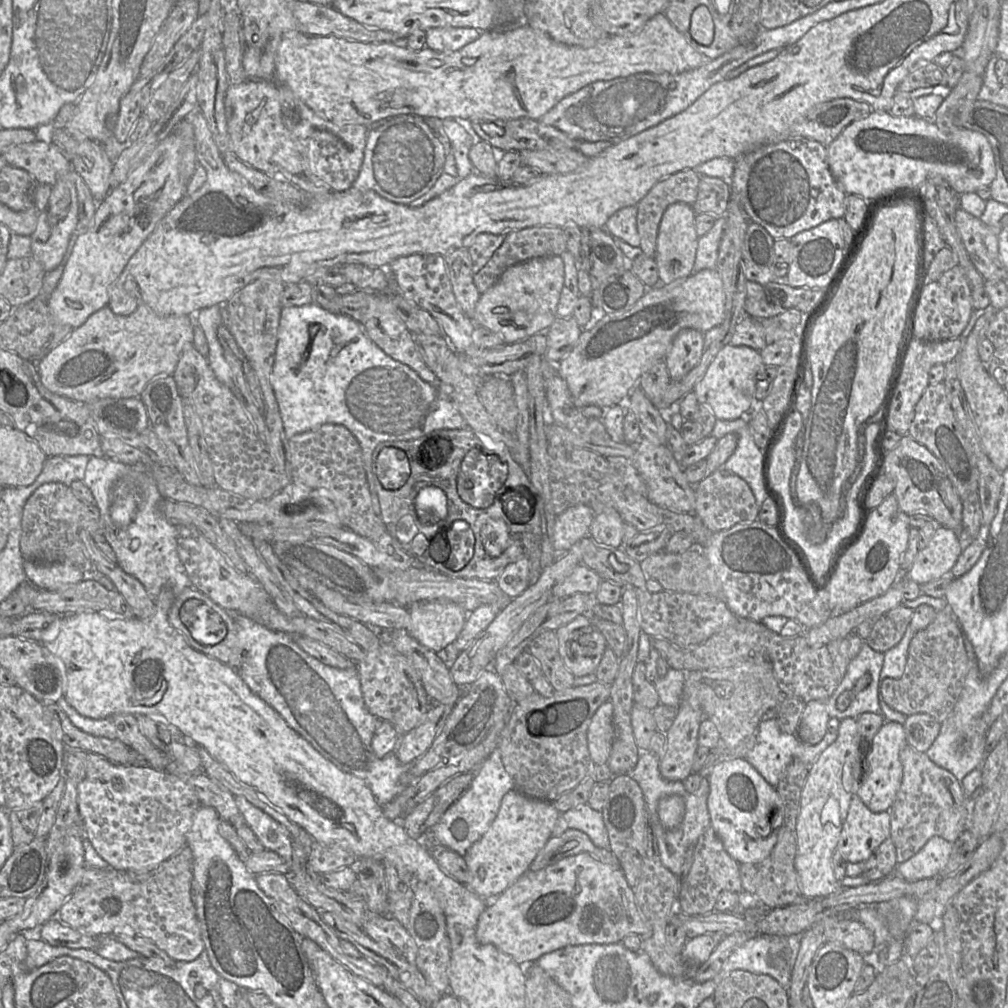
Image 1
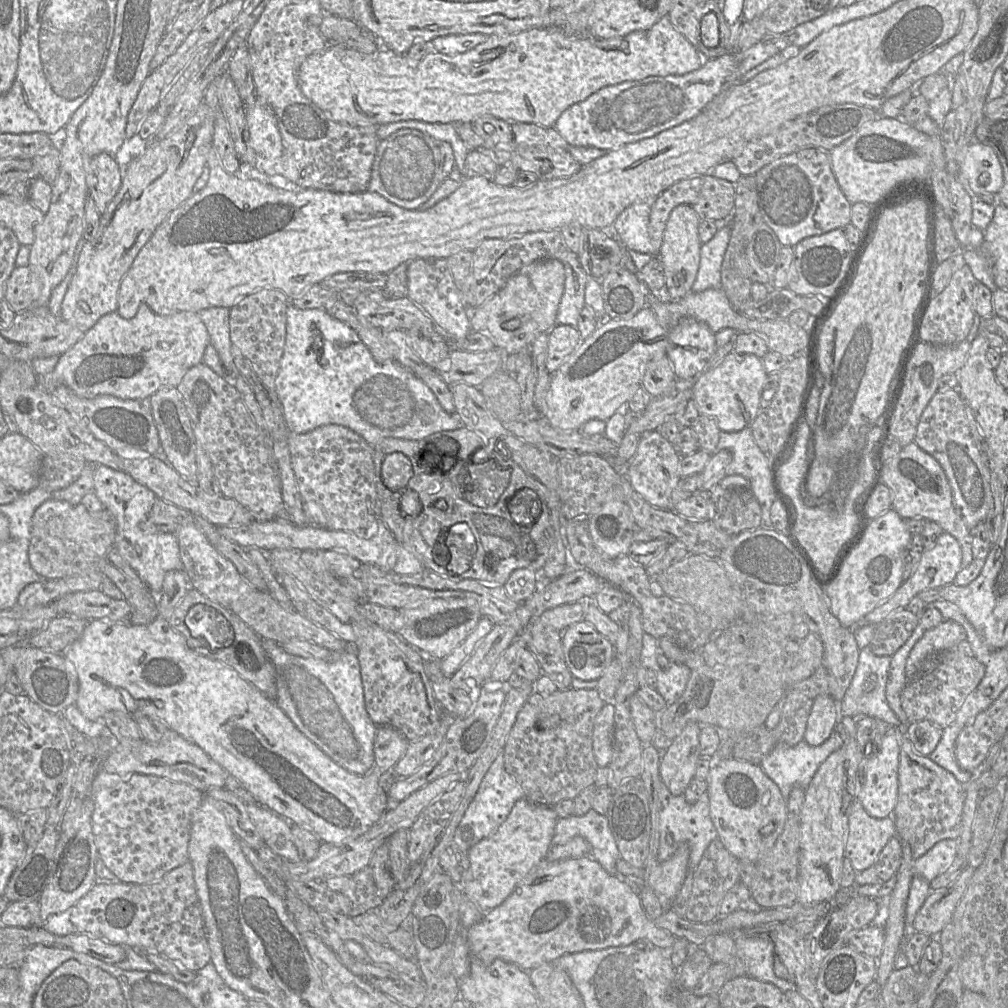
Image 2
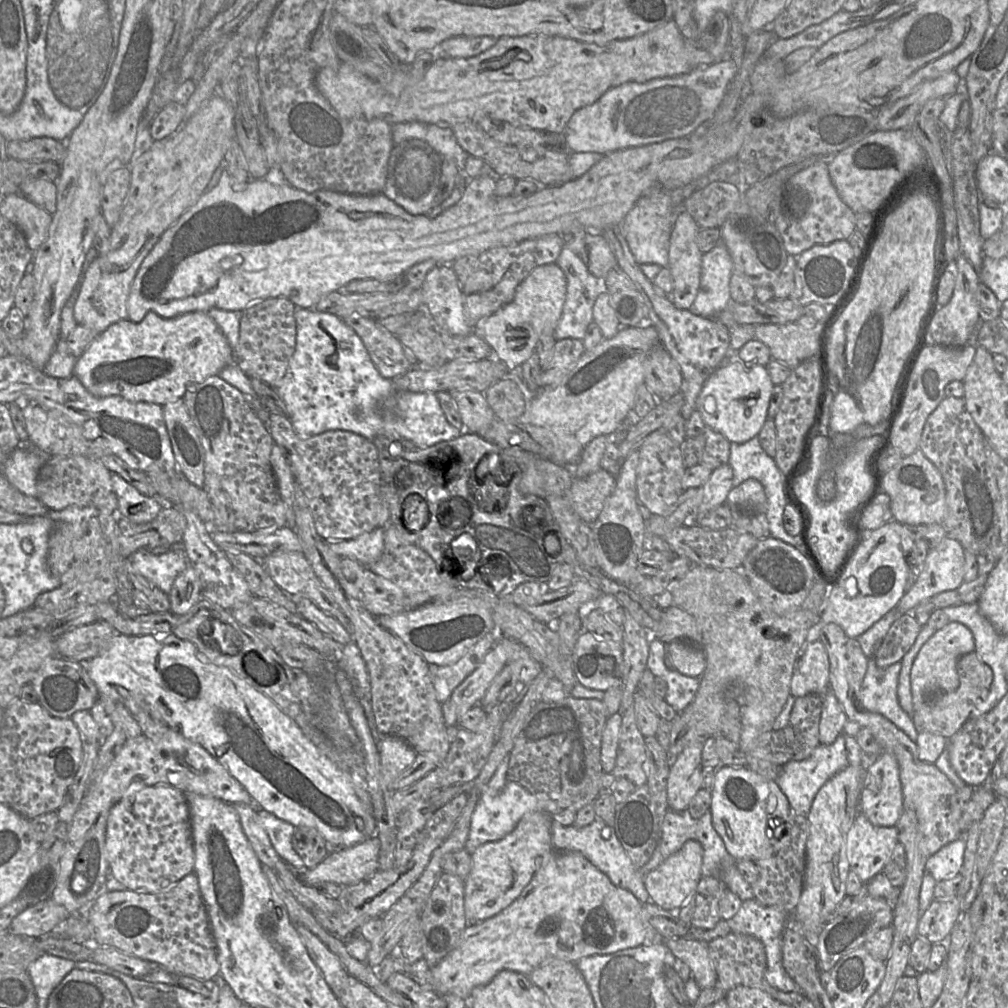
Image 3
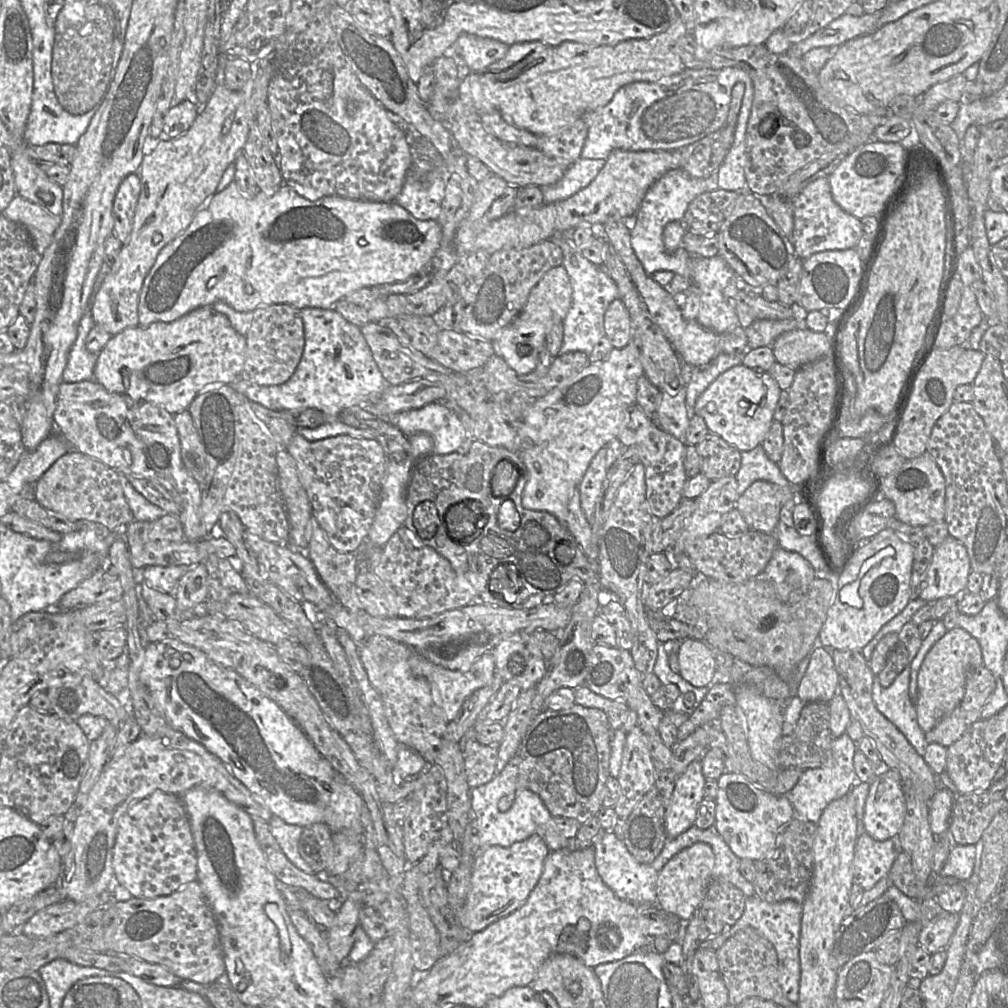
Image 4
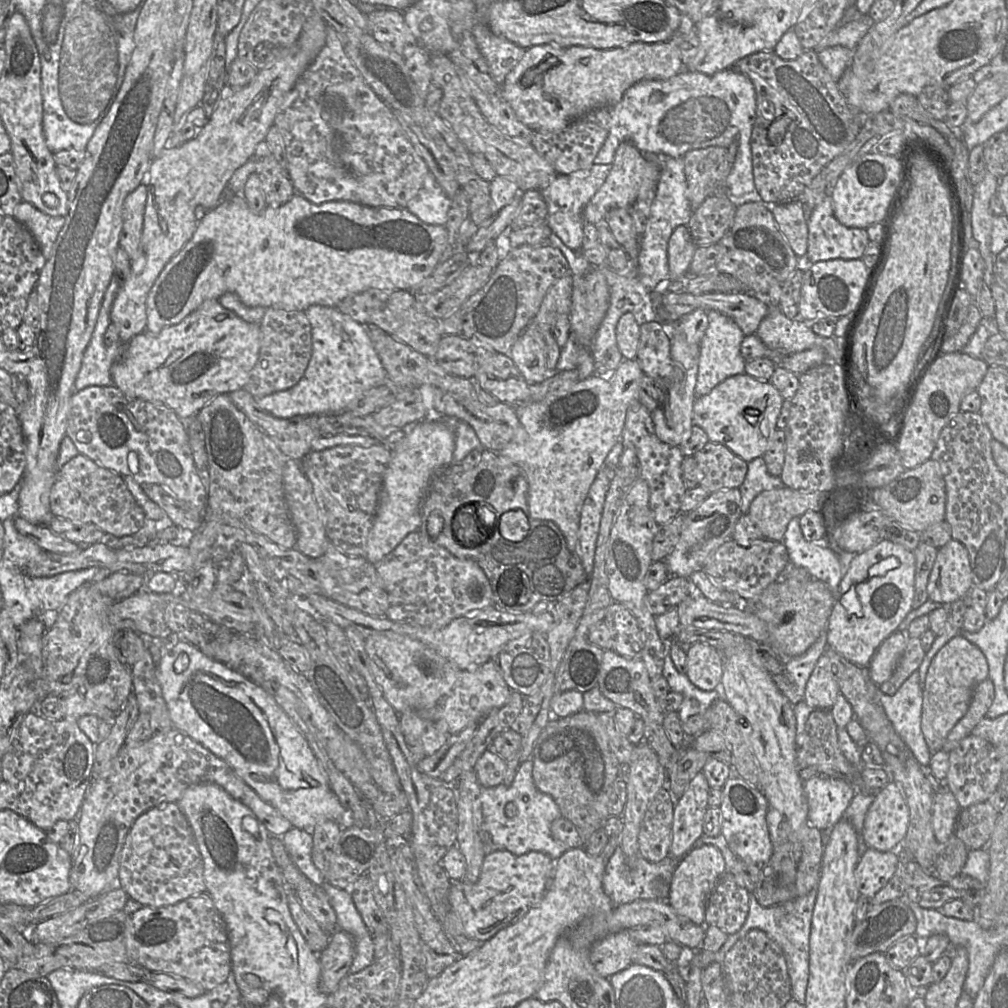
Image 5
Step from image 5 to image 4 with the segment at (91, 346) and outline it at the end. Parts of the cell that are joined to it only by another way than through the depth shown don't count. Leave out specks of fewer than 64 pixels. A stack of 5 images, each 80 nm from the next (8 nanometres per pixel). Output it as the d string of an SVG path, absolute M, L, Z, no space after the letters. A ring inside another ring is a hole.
M87 312L79 323L77 339L69 352L63 372L63 381L74 383L93 380L97 354L87 350L86 338L94 326L94 320Z

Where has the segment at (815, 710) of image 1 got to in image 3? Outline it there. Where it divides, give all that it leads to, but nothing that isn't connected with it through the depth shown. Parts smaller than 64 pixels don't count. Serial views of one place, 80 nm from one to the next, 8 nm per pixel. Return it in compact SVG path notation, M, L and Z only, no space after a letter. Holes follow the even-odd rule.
M826 692L823 697L823 707L819 725L819 740L821 745L832 743L844 732L848 721L839 700L832 692Z

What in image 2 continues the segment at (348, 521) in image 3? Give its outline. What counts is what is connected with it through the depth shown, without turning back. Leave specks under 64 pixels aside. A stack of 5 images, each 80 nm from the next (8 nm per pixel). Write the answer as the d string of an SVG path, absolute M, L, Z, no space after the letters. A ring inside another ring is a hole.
M253 392L271 438L288 440L292 467L310 525L372 538L384 524L374 512L377 500L374 448L342 425L324 425L303 434L292 434L285 422L282 405L275 406L267 392Z

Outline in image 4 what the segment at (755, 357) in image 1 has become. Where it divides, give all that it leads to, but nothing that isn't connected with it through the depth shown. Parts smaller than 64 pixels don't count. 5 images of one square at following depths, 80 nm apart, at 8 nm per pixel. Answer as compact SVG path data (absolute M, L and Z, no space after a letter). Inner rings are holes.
M736 365L720 374L697 398L695 414L702 417L710 432L719 435L740 452L761 445L774 421L781 389L769 372Z

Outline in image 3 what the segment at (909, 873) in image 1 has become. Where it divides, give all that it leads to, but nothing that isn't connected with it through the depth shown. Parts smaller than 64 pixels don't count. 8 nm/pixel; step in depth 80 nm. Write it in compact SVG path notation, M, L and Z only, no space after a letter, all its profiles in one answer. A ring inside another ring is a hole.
M963 836L946 844L927 858L926 872L937 882L959 874L964 863L965 848L966 842Z

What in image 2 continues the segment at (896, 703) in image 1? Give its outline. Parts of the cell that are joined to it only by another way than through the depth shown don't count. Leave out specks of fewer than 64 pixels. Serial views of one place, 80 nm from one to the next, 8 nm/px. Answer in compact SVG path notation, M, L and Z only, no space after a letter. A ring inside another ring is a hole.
M967 640L948 650L929 655L914 676L908 679L901 693L901 706L908 723L927 720L942 730L948 727L984 675L985 665L976 658Z

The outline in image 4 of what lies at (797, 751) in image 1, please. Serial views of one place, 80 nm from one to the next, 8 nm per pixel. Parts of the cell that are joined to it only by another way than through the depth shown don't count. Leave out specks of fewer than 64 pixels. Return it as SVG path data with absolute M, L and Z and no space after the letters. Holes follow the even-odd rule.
M846 734L835 737L831 742L831 756L825 765L804 769L798 782L787 796L798 816L817 824L824 809L833 800L848 794L858 782L853 758L858 745Z

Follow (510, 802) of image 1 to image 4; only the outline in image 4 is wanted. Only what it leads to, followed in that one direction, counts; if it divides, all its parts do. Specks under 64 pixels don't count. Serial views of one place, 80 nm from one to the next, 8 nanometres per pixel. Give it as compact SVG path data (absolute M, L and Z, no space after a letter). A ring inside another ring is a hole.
M536 834L509 847L481 847L473 859L466 901L457 914L460 925L471 933L480 932L520 908L538 883L549 852L545 842Z

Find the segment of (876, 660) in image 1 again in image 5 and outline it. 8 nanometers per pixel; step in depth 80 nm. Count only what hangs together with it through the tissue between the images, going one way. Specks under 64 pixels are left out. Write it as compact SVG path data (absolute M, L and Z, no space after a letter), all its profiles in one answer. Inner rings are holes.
M913 672L893 695L886 695L877 689L878 701L896 732L911 749L918 762L928 767L932 752L930 751L921 728L921 714L923 704L923 685L919 673Z

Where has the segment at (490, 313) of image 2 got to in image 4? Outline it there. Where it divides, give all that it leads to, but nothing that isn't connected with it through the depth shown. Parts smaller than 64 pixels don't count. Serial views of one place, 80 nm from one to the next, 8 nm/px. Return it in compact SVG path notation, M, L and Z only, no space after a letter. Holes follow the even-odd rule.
M557 266L547 271L531 290L521 313L492 341L495 354L502 357L517 374L532 373L537 366L540 352L545 349L550 327L563 321L571 302L572 287L566 269Z

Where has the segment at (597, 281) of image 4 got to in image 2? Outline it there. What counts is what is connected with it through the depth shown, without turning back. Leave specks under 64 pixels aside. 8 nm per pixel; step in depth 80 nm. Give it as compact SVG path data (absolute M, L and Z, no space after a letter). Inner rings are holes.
M563 247L555 253L554 257L565 268L565 289L561 298L556 317L556 324L577 327L581 310L585 303L585 286L588 274L581 266L578 254Z

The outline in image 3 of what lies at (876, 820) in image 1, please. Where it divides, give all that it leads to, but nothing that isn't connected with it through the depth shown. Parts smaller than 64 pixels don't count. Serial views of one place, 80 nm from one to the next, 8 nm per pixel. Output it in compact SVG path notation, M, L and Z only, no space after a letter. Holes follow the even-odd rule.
M858 812L847 834L846 852L852 869L866 883L882 872L899 842L896 826L873 825Z

